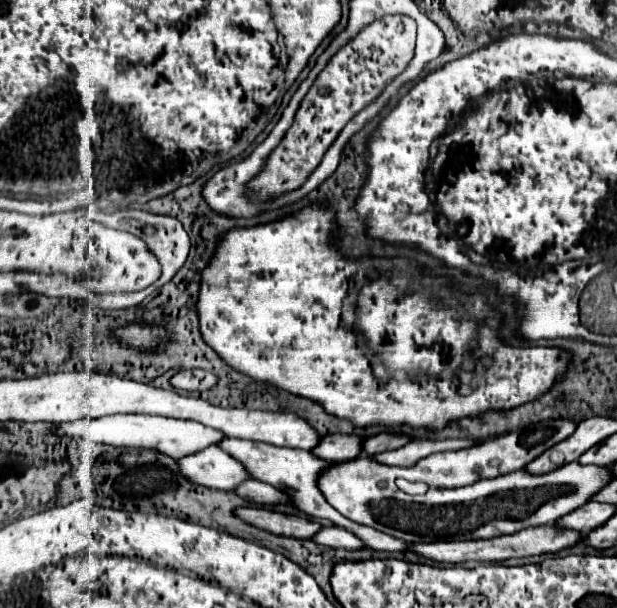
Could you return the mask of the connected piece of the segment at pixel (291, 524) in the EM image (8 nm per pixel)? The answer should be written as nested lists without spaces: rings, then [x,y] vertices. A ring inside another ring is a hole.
[[[241,507],[235,511],[235,515],[241,517],[243,521],[249,521],[255,527],[261,527],[265,531],[271,531],[275,535],[285,535],[285,537],[311,539],[317,531],[321,531],[321,525],[317,521],[297,517],[297,515],[285,515],[269,509]]]

